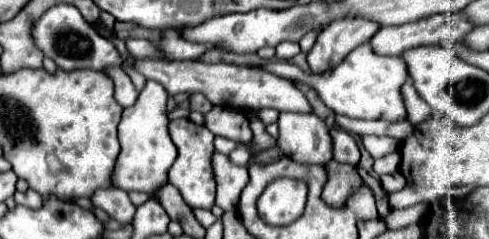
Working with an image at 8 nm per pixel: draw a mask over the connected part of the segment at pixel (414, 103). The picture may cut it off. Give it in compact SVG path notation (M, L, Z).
M411 82L403 86L403 98L405 98L407 112L409 112L409 122L419 124L421 120L427 120L433 114L433 108L429 108L429 104L425 104L421 96L417 96L417 90L413 88Z

